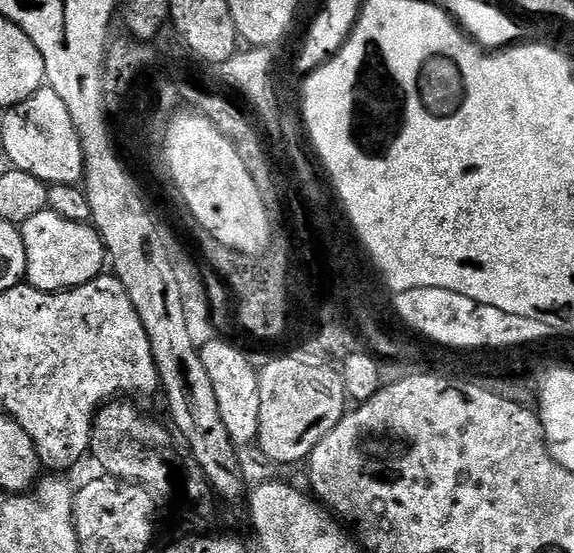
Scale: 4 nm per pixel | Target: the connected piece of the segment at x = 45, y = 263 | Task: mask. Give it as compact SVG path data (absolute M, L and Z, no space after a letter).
M47 207L40 215L32 215L20 228L28 251L26 281L34 288L45 293L60 293L103 276L105 269L102 268L108 265L108 250L93 224L64 219Z

